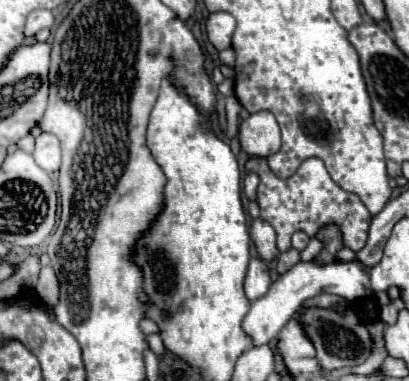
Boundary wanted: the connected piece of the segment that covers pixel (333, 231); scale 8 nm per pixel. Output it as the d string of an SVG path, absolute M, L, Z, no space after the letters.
M325 224L317 236L319 242L323 242L321 252L315 260L337 260L337 252L343 248L343 232L337 224Z

